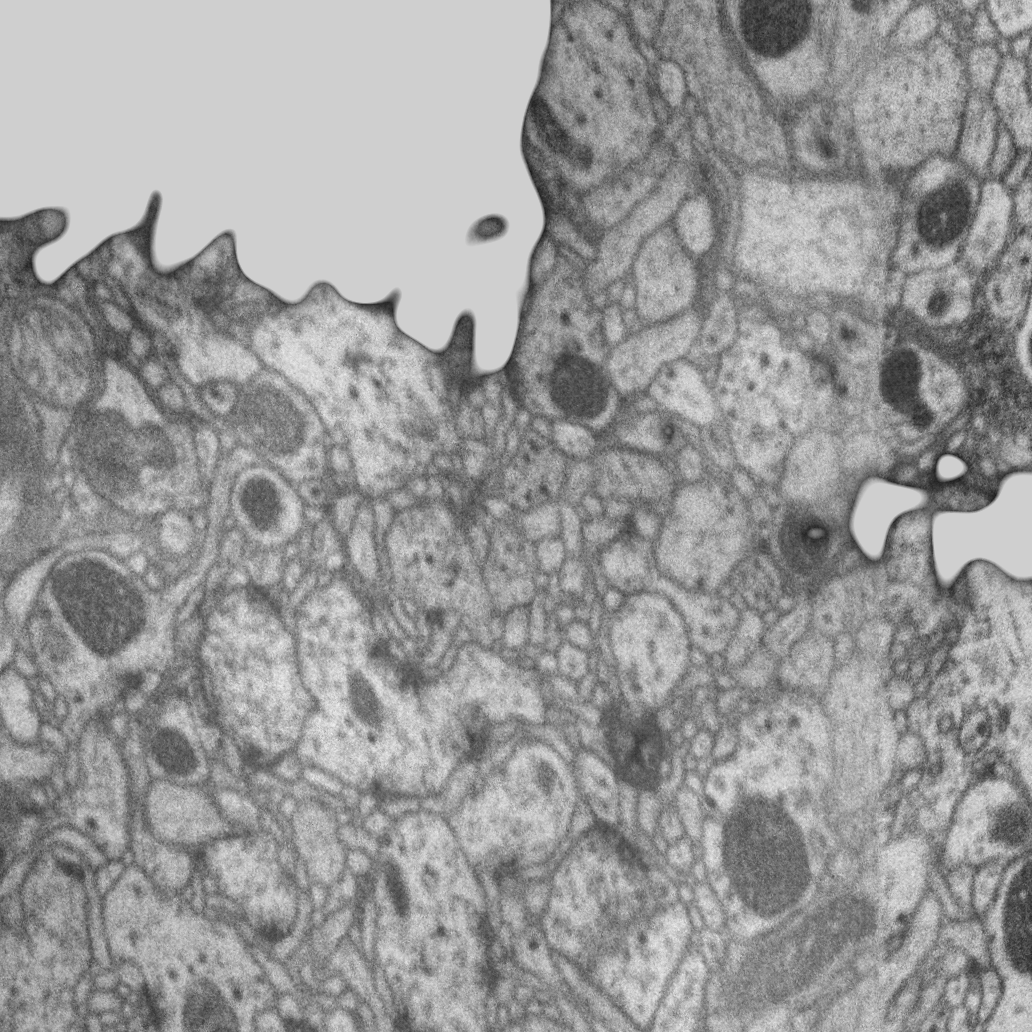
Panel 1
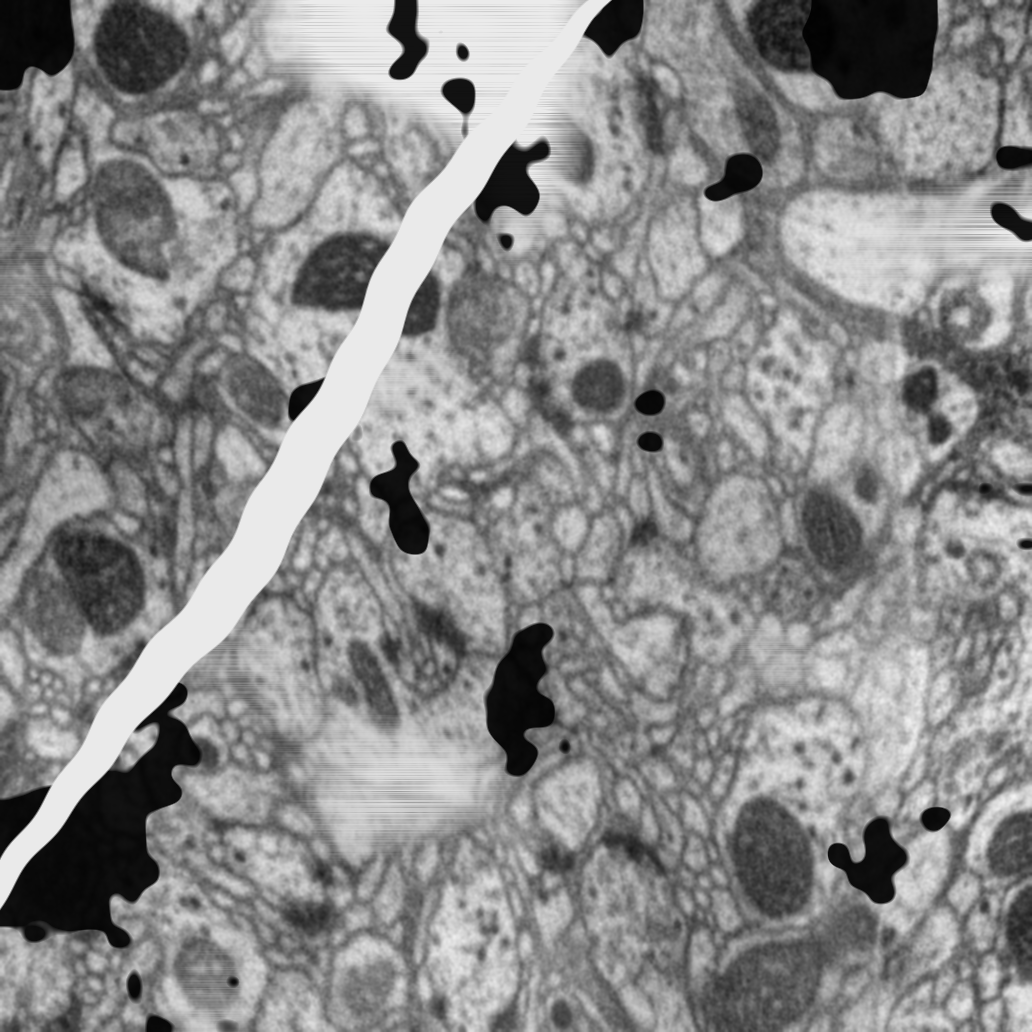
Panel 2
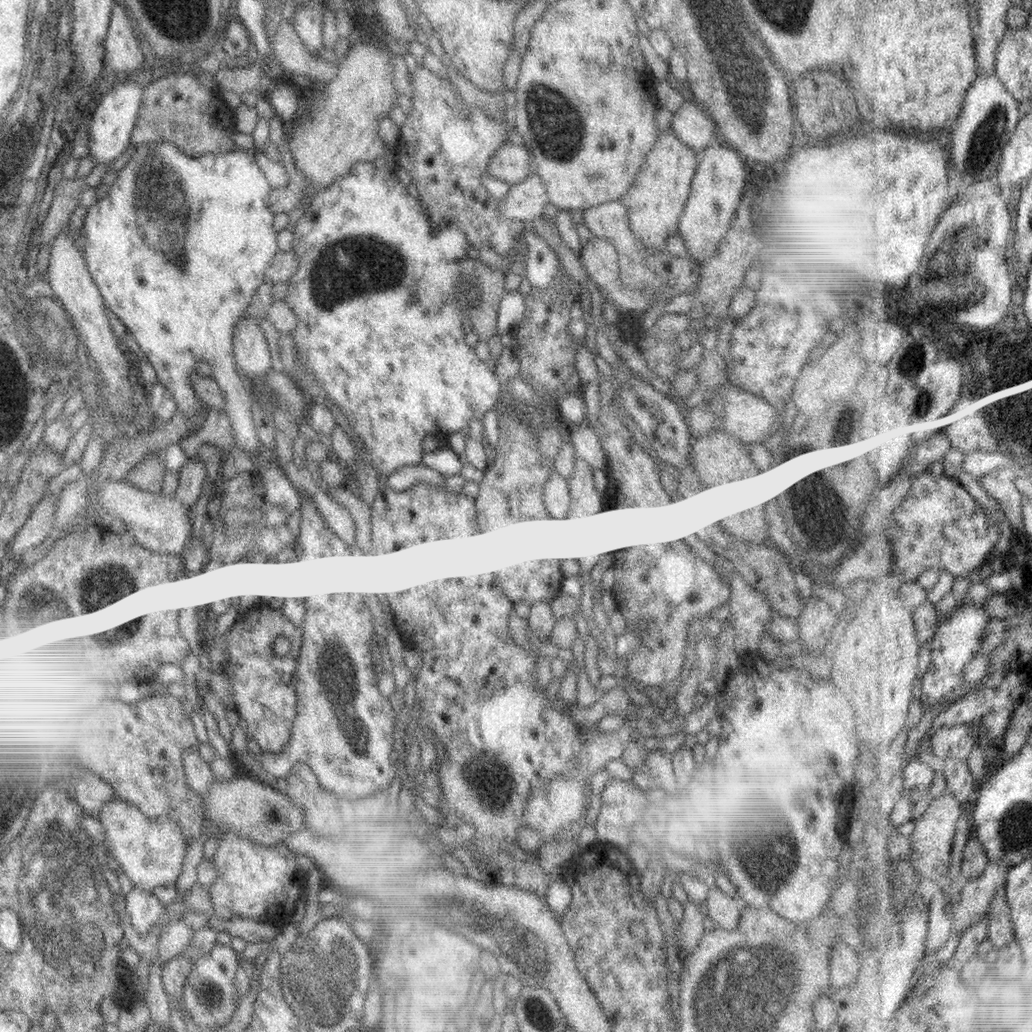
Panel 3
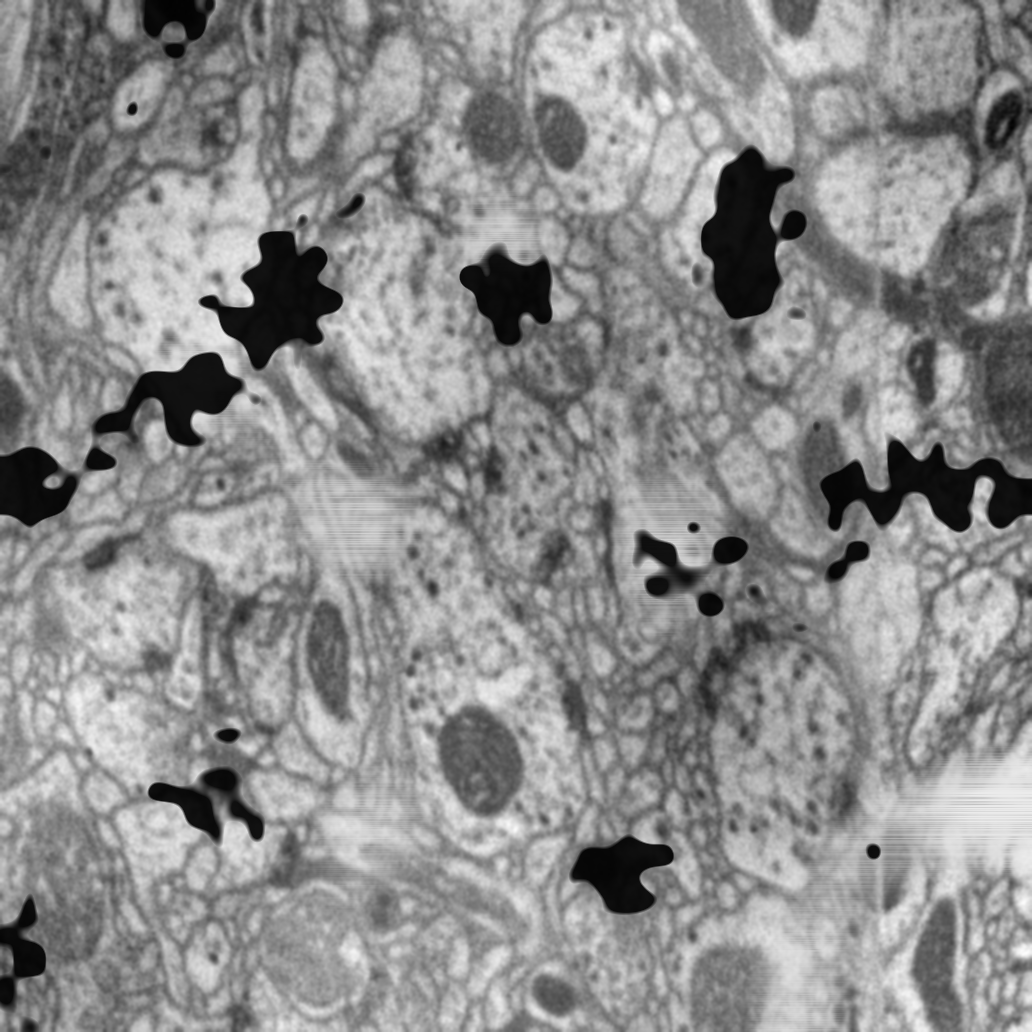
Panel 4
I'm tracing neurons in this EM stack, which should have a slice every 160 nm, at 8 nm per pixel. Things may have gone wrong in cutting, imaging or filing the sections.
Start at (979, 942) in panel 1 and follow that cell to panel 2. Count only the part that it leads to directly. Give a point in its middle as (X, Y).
(989, 977)

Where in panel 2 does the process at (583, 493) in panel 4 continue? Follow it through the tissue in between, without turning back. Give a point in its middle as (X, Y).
(596, 561)

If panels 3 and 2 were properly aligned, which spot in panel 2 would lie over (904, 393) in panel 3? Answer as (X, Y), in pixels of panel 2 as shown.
(921, 412)

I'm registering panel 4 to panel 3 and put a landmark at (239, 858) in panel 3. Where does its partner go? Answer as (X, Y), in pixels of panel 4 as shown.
(234, 840)

